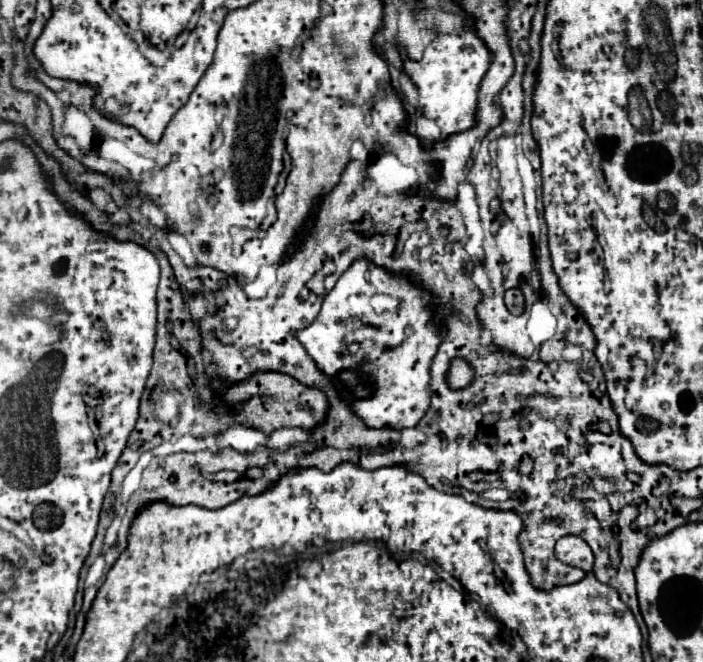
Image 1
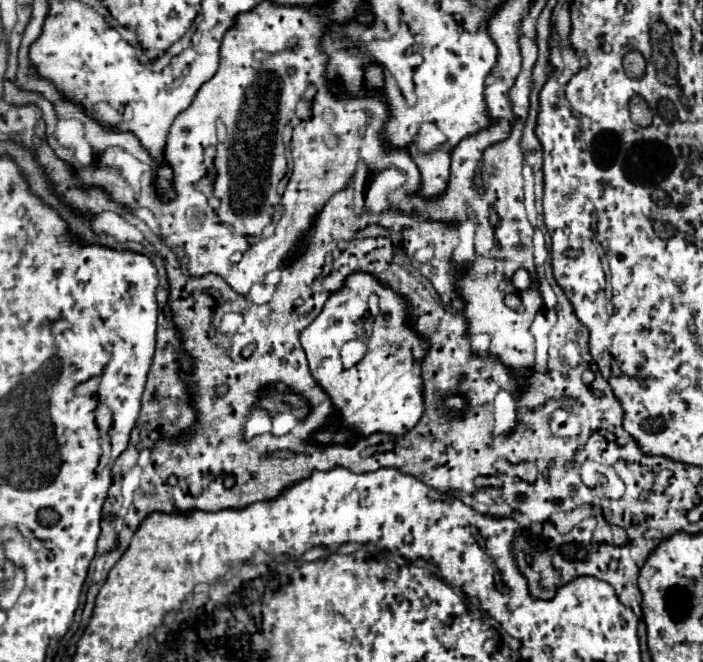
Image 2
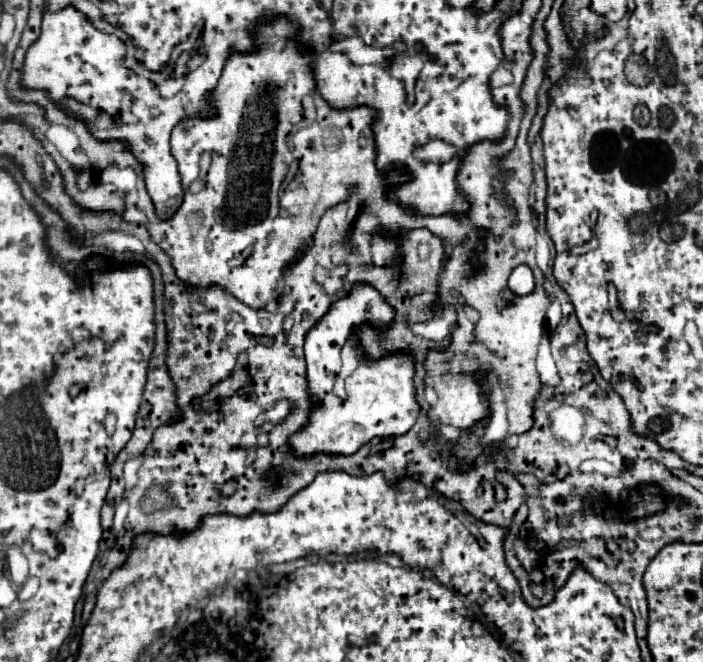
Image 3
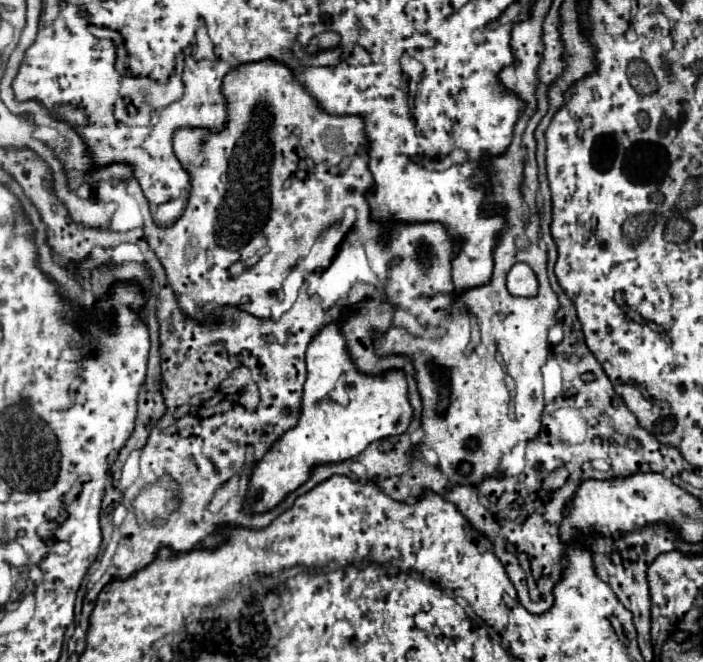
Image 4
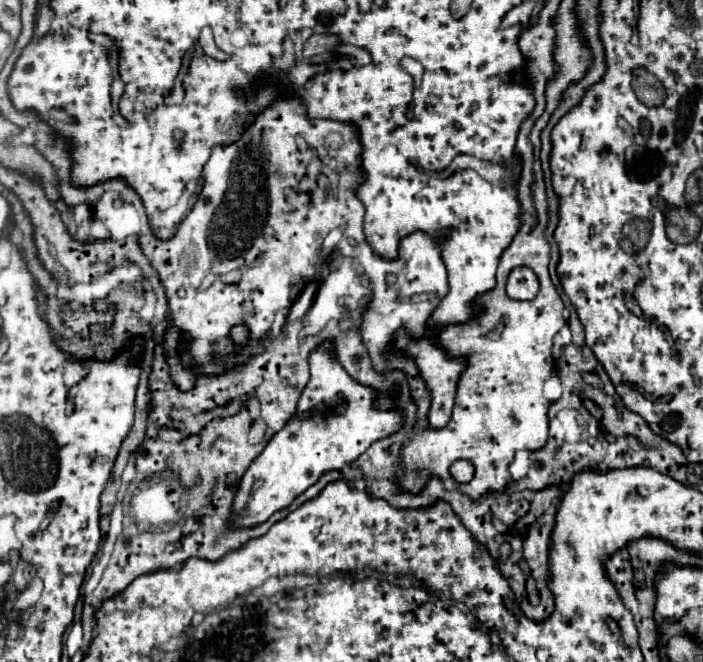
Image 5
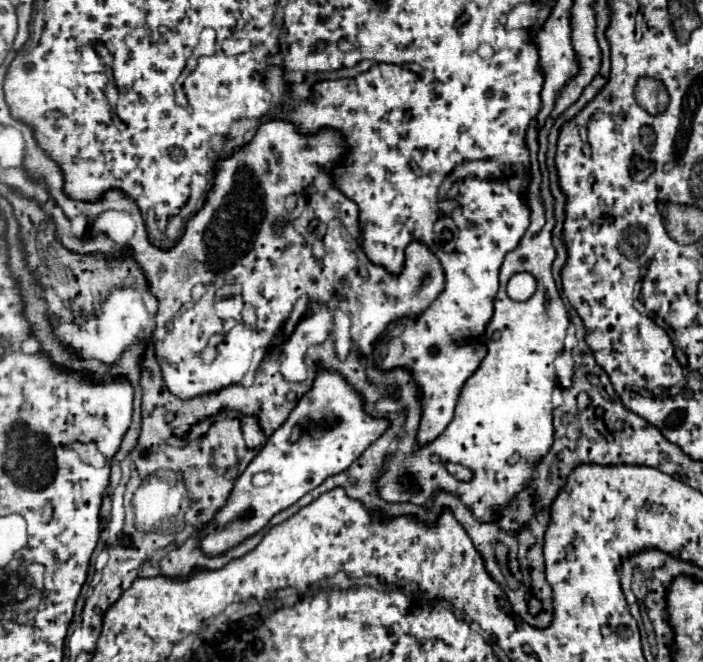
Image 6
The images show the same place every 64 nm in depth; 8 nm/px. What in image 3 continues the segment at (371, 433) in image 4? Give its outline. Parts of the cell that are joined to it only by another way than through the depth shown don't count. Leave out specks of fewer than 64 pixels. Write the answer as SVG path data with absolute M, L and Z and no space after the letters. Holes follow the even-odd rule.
M354 284L352 290L332 302L330 310L314 324L306 334L304 352L308 364L308 388L314 402L310 424L304 426L290 438L294 456L304 458L312 454L354 454L366 442L376 436L402 436L406 434L418 414L420 404L416 402L414 388L414 358L412 354L388 354L378 360L362 358L362 364L346 378L346 398L340 400L332 388L340 374L340 348L354 332L368 324L372 328L386 328L392 324L396 312L386 298L370 284Z

